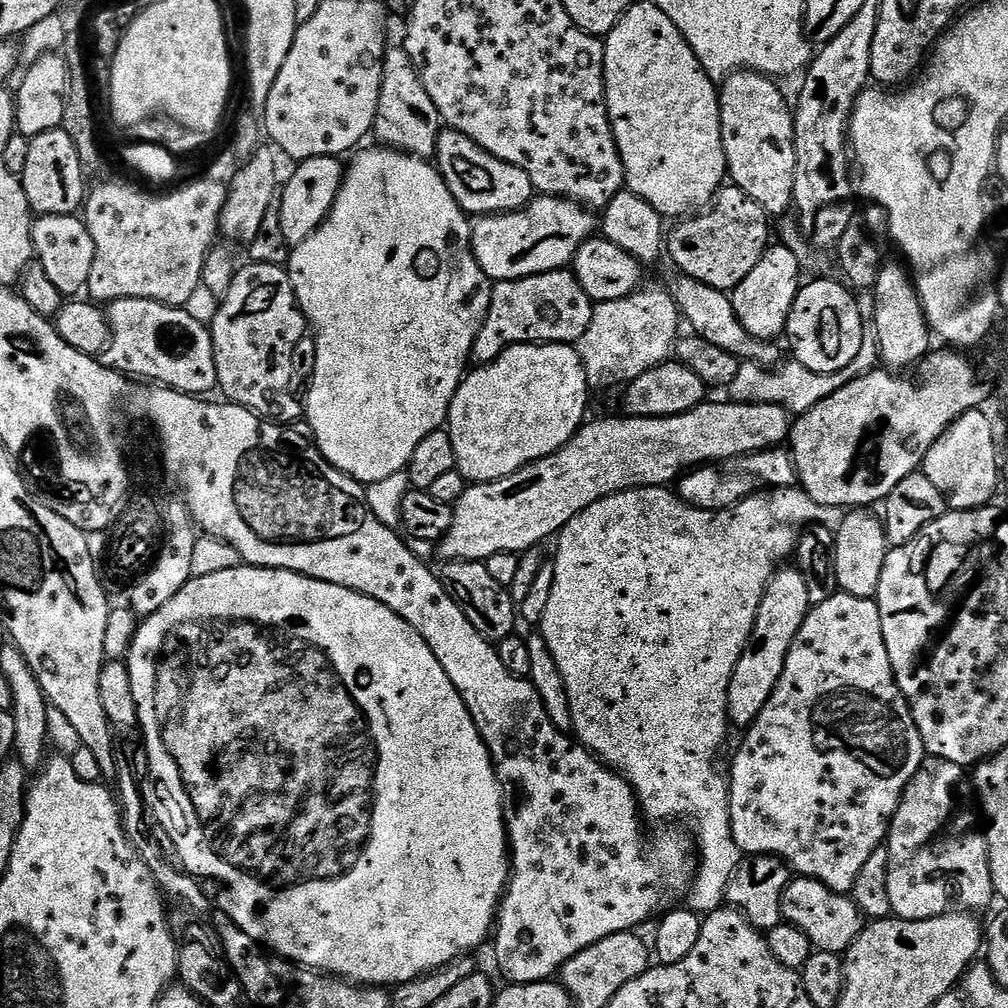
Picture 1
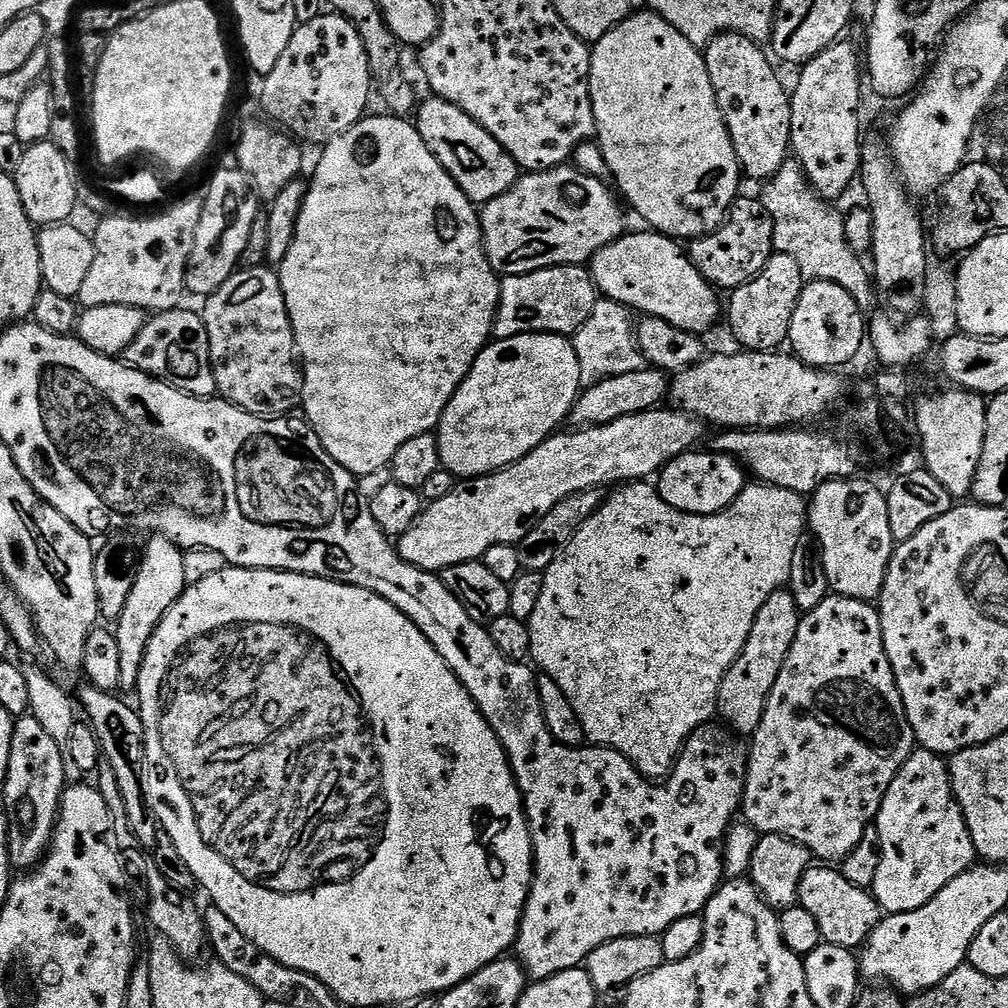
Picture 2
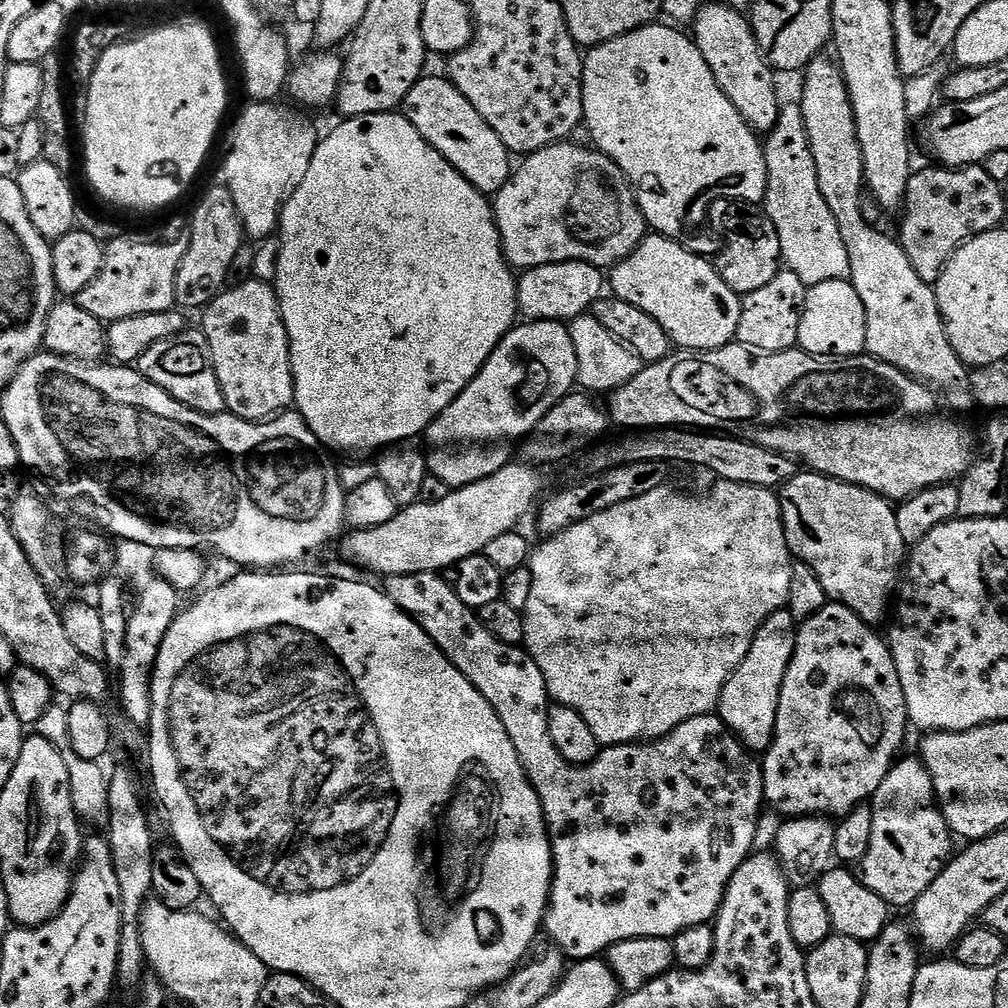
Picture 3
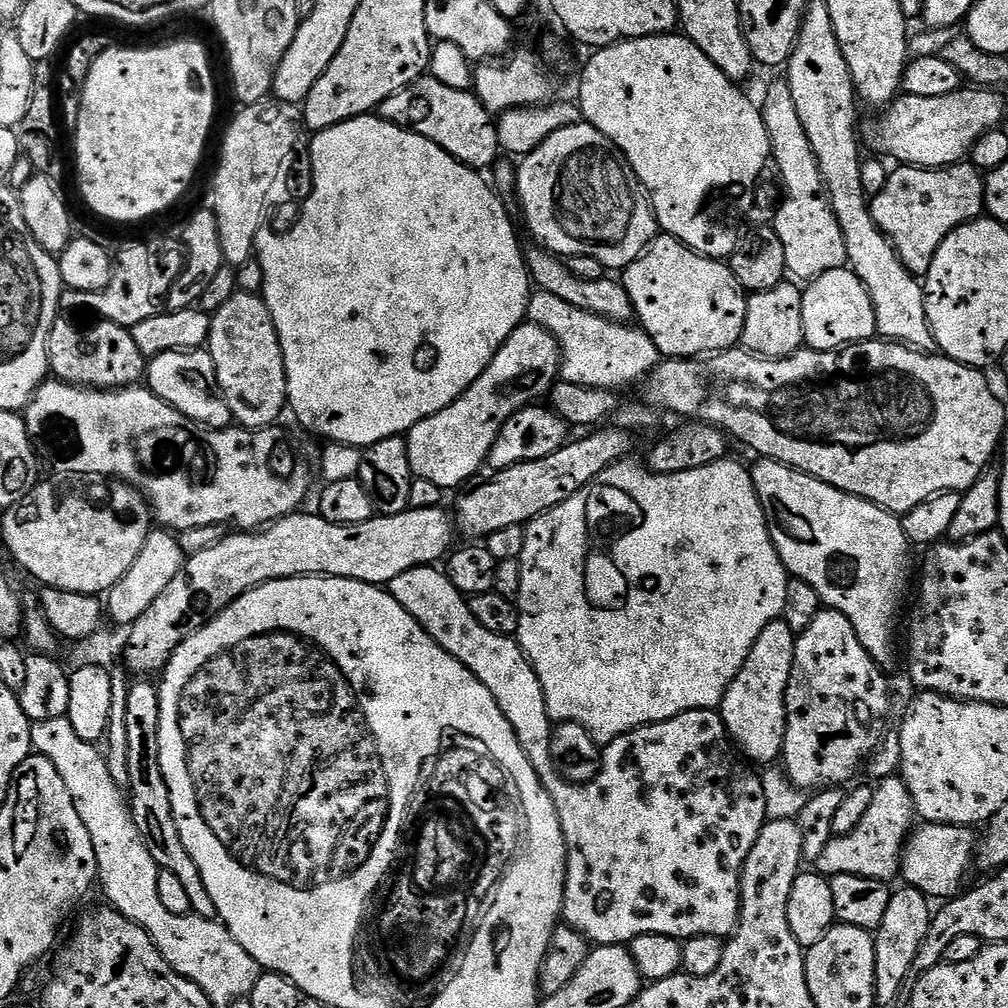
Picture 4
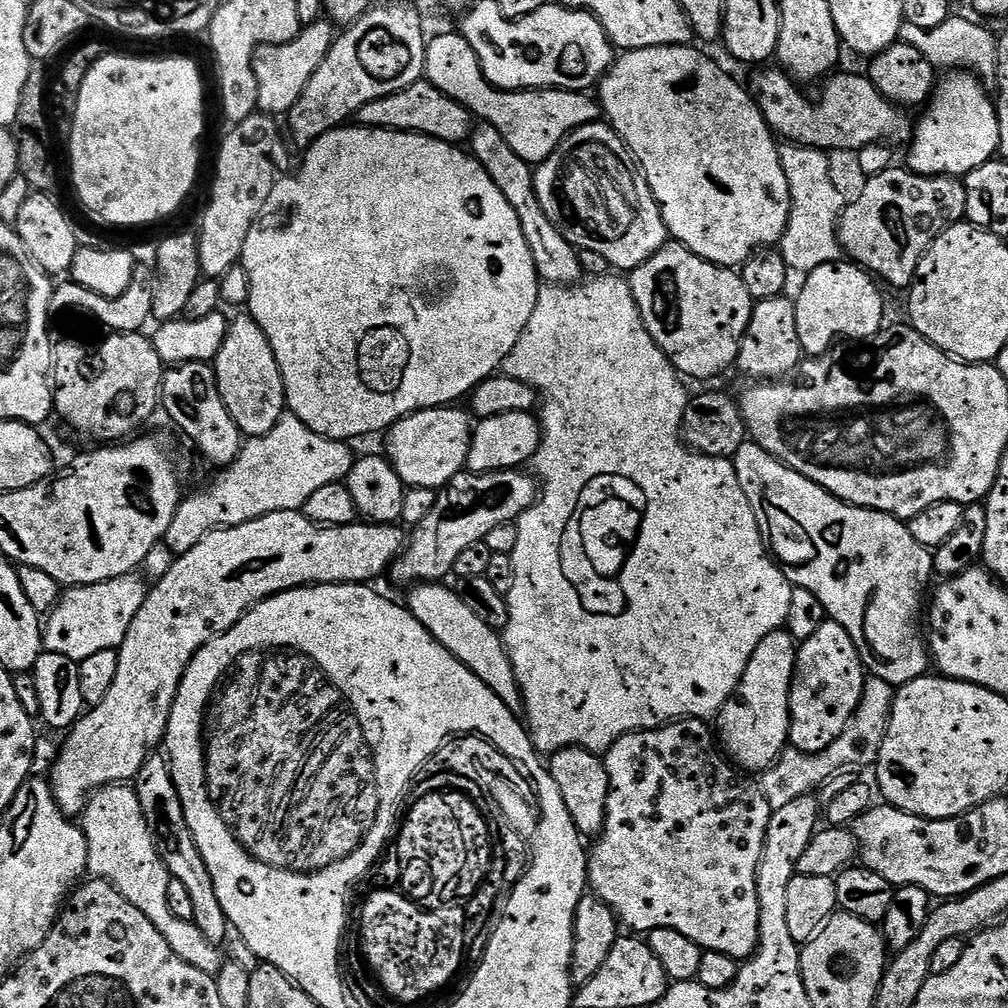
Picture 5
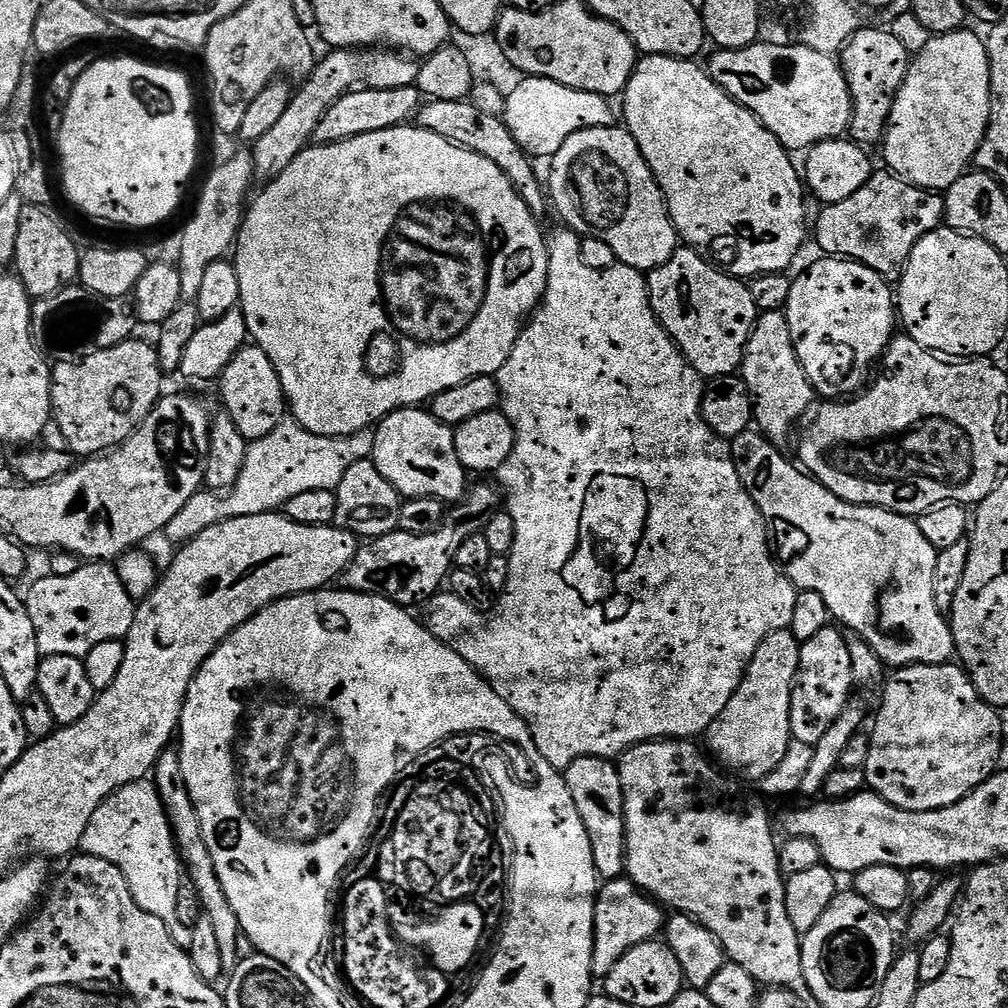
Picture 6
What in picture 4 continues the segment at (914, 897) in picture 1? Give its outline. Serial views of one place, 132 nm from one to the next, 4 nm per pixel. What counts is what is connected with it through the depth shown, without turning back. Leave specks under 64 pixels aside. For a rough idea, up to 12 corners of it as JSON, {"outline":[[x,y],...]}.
{"outline":[[899,775],[879,781],[862,822],[814,862],[826,877],[892,882],[913,831]]}

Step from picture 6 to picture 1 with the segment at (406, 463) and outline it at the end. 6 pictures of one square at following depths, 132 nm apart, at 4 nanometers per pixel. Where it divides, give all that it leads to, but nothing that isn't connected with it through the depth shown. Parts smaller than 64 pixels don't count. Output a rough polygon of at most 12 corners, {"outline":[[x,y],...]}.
{"outline":[[570,344],[473,367],[446,421],[485,484],[554,454],[590,389]]}

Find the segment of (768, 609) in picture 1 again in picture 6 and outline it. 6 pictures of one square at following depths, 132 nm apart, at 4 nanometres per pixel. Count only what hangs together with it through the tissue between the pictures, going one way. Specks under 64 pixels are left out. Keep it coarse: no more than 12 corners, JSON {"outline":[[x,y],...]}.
{"outline":[[771,632],[707,751],[733,777],[766,780],[793,741],[801,641]]}

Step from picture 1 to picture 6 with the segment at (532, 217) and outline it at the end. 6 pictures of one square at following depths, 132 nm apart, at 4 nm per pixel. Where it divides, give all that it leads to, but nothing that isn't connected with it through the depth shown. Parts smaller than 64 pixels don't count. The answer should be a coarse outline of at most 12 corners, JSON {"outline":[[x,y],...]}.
{"outline":[[627,127],[578,129],[546,176],[563,227],[649,273],[678,247]]}

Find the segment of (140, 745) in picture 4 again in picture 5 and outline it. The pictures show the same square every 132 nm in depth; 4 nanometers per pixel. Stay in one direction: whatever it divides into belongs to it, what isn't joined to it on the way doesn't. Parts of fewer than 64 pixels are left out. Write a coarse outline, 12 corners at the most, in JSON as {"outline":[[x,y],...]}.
{"outline":[[153,754],[134,781],[171,879],[194,902],[192,923],[220,946],[230,925],[186,826],[171,767]]}

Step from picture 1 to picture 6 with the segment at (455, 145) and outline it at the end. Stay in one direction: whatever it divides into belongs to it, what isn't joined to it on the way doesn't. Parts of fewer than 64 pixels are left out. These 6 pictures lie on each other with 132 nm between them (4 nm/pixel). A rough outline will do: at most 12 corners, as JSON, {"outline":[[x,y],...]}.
{"outline":[[357,87],[326,110],[315,133],[337,144],[407,125],[422,95]]}

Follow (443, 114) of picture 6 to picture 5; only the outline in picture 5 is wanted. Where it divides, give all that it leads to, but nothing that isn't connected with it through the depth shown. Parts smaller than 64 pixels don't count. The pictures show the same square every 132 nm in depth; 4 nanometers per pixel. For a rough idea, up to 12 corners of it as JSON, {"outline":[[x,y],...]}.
{"outline":[[492,124],[471,155],[514,206],[545,285],[578,284],[578,249],[546,218],[536,177]]}

